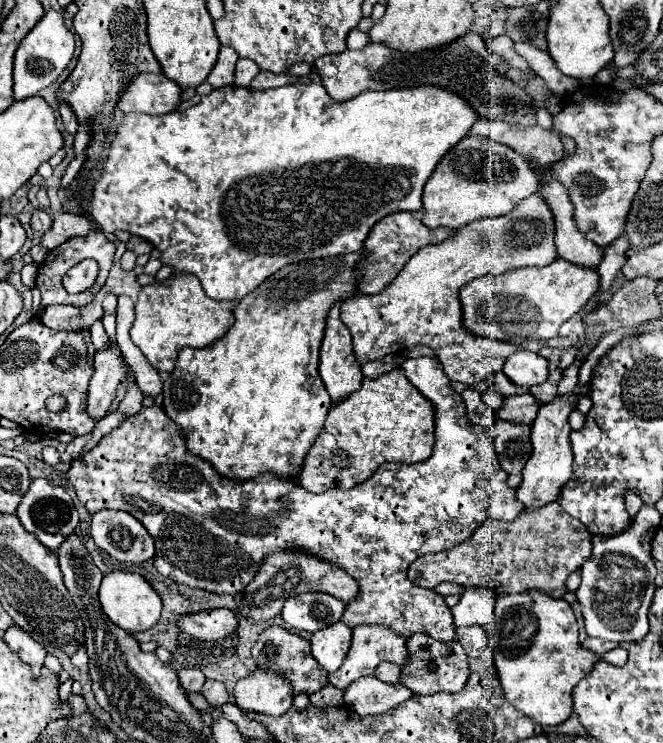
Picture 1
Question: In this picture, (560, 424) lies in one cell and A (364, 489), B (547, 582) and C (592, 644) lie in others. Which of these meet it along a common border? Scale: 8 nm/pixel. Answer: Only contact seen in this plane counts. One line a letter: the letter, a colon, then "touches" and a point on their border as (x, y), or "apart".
A: touches (518, 498)
B: touches (541, 506)
C: apart

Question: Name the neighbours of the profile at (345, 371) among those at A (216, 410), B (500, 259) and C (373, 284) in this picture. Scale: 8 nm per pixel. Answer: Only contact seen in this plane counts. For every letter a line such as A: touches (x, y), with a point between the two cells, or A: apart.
A: touches (319, 355)
B: touches (350, 335)
C: apart

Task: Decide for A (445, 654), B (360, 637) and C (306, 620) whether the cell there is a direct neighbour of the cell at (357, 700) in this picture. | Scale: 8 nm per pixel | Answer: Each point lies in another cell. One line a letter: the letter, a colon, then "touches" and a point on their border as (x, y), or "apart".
A: touches (408, 688)
B: touches (358, 679)
C: apart

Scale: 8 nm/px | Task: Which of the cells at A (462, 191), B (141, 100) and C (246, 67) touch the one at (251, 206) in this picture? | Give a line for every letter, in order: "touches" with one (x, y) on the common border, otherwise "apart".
A: touches (436, 167)
B: touches (151, 114)
C: touches (241, 86)

